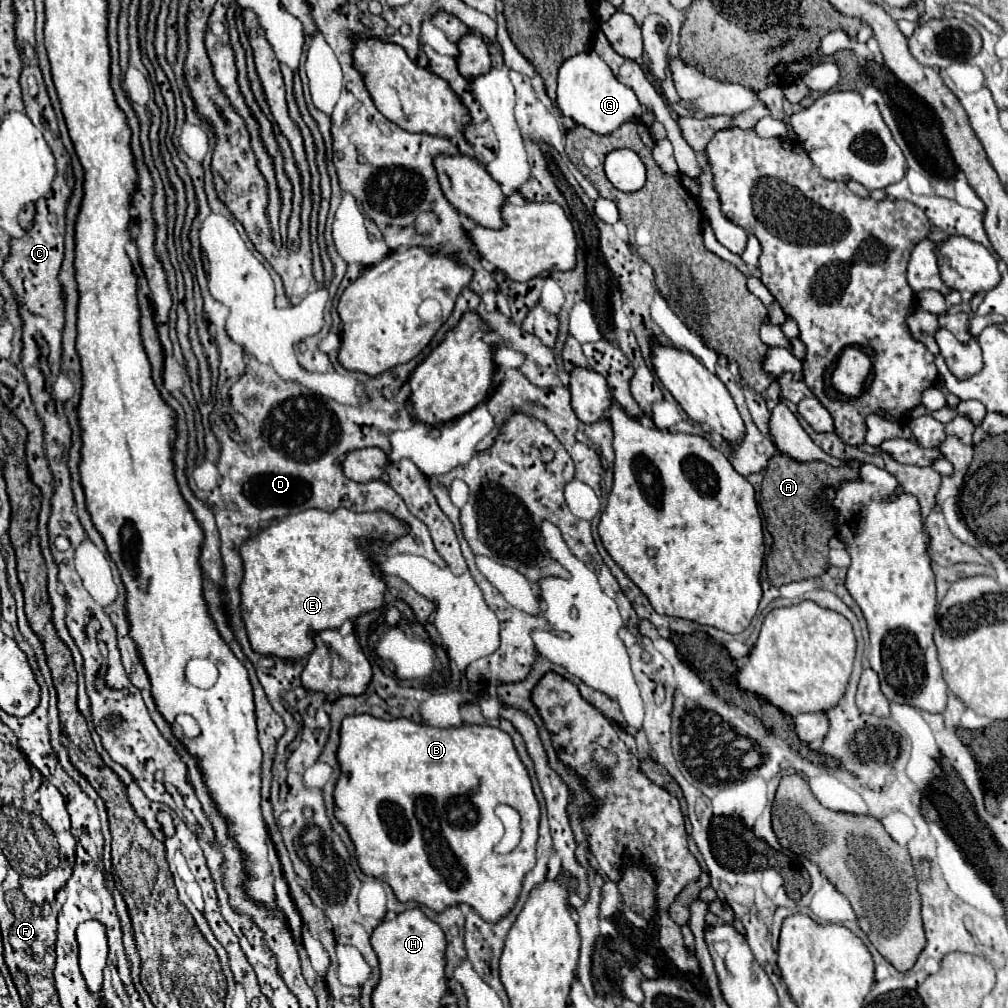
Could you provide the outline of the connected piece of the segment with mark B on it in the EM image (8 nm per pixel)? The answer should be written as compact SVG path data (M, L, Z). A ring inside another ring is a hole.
M352 715L342 721L338 763L342 775L334 789L334 811L336 819L348 829L356 845L358 865L366 875L382 877L394 889L398 901L424 903L434 911L466 903L484 921L500 921L512 911L522 891L524 875L536 863L534 847L538 841L540 805L528 769L508 733L492 725L440 729L404 717L382 721L372 715ZM500 803L520 813L522 829L520 843L506 855L494 853L494 845L502 837L502 823L494 813Z

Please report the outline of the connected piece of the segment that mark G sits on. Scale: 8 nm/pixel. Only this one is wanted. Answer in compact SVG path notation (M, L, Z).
M596 51L578 53L564 61L558 73L558 107L566 117L574 123L598 133L608 135L614 133L620 125L634 121L642 115L640 101L636 93L620 83L612 69L604 63L604 59Z

